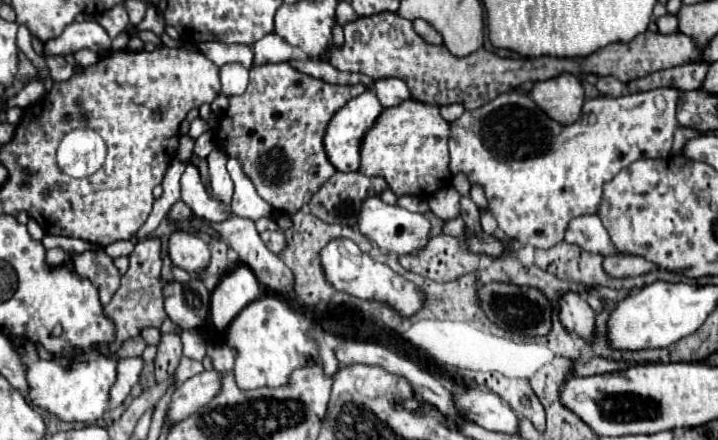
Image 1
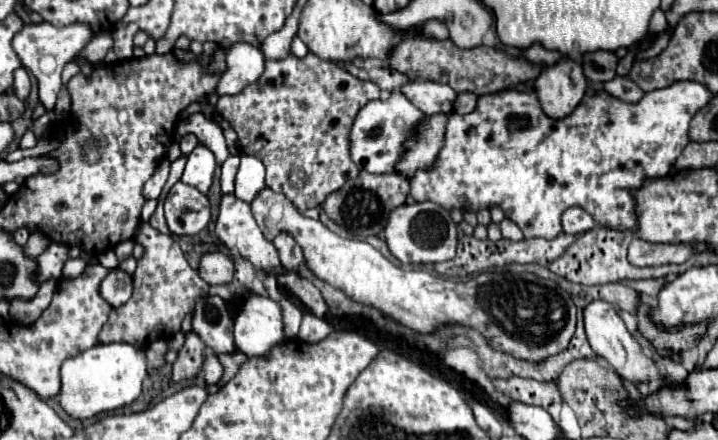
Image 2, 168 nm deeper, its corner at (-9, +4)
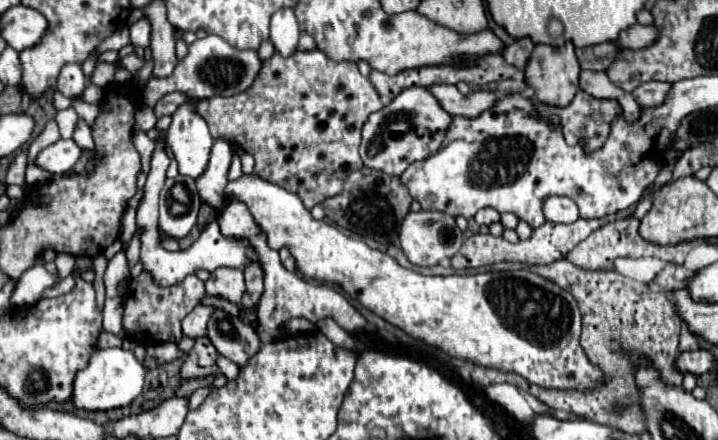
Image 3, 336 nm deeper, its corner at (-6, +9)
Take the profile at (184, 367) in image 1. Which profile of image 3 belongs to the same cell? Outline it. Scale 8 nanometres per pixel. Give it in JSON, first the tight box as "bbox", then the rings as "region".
{"bbox":[218,356,238,380],"region":[[[218,356],[218,368],[228,380],[234,380],[234,376],[238,376],[238,366],[232,360],[226,360],[224,356]]]}

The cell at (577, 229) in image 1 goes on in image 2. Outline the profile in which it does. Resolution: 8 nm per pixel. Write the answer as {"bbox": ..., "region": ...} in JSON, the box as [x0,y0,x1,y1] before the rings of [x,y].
{"bbox":[561,207,595,235],"region":[[[569,207],[561,215],[561,225],[563,225],[565,233],[573,235],[573,233],[585,233],[585,231],[589,231],[595,225],[595,221],[581,207]]]}

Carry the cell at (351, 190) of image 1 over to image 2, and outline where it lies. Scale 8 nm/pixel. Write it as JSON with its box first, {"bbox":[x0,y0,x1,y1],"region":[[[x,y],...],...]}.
{"bbox":[323,171,409,237],"region":[[[361,171],[357,179],[349,179],[337,193],[329,195],[323,203],[323,211],[343,229],[347,229],[353,237],[381,237],[389,213],[405,203],[409,195],[409,179],[399,173],[389,175],[373,175]]]}

